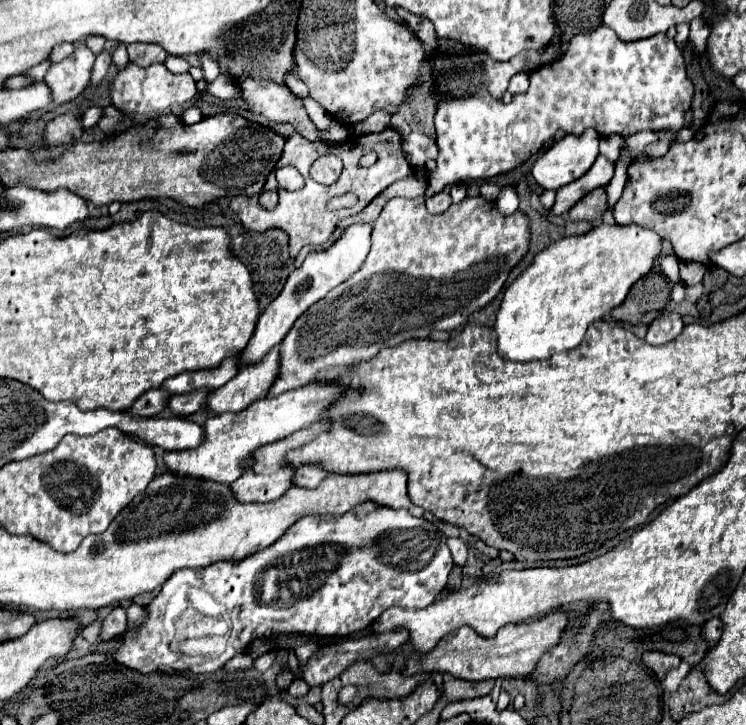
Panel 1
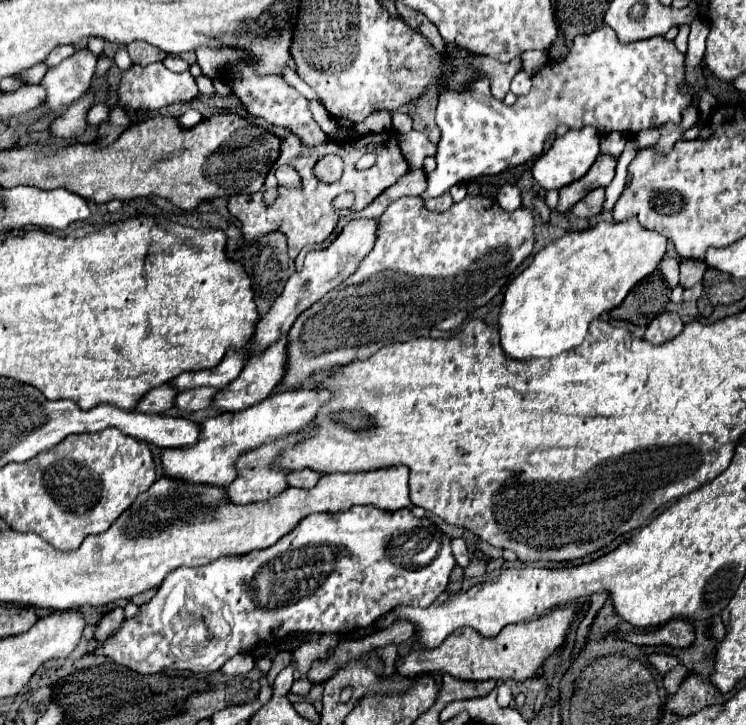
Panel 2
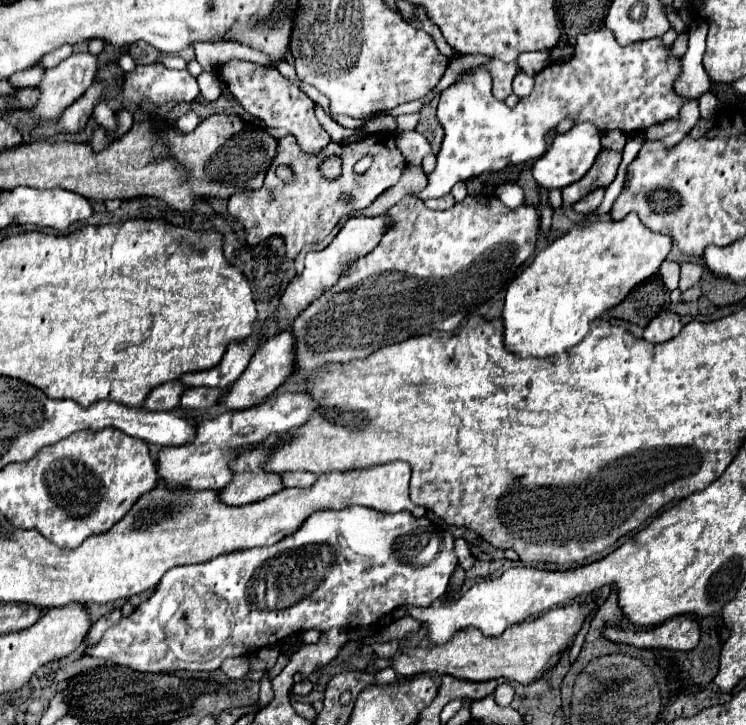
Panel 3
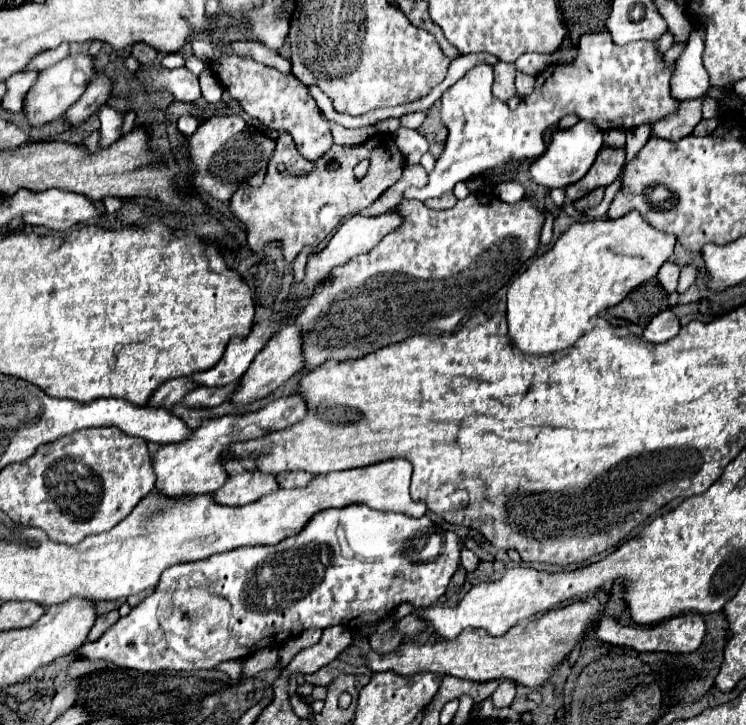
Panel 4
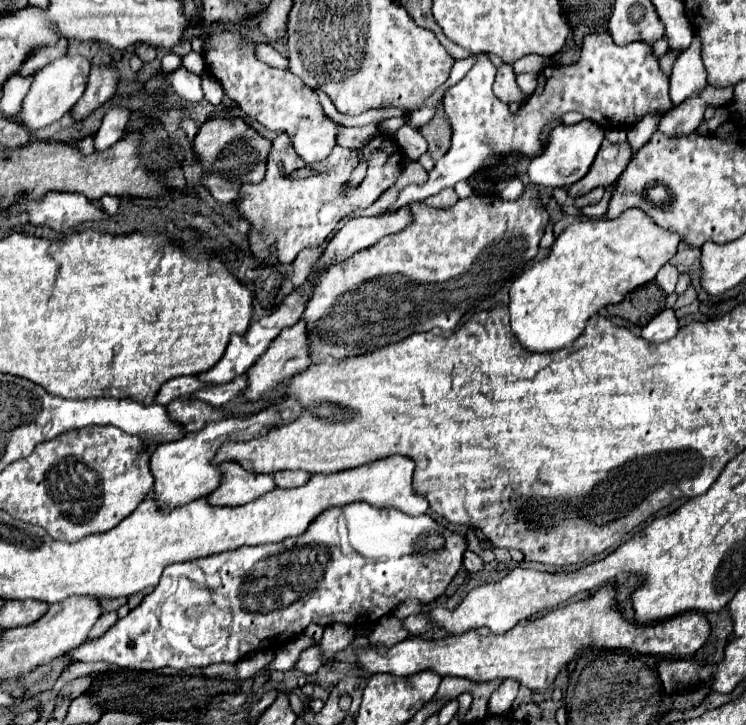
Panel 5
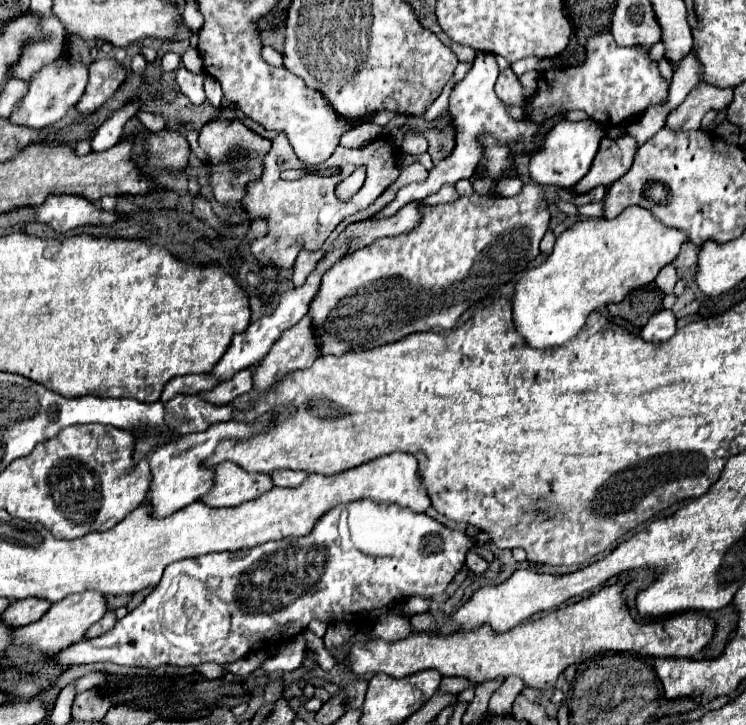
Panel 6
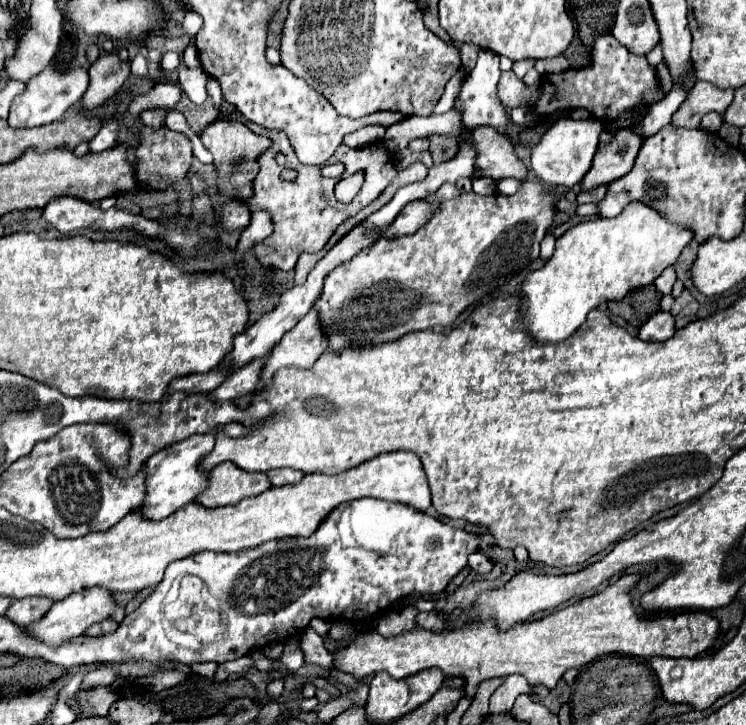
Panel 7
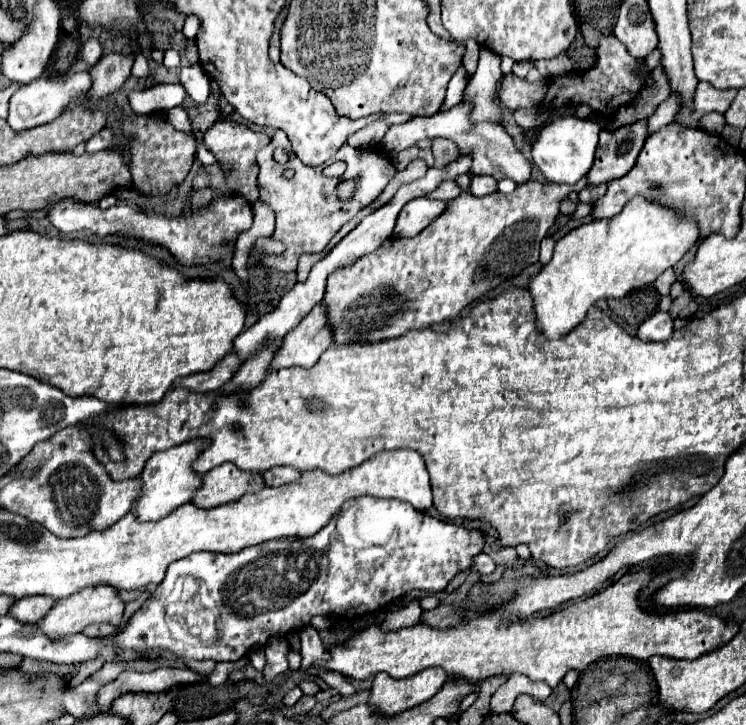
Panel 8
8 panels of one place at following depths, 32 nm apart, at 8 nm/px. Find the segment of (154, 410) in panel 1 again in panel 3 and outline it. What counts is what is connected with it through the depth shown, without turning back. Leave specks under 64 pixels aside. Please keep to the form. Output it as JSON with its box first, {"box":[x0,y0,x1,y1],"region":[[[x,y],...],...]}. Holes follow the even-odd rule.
{"box":[144,380,188,410],"region":[[[172,380],[168,384],[160,384],[154,388],[144,402],[146,410],[174,410],[180,404],[180,396],[188,388],[180,388],[180,380]]]}

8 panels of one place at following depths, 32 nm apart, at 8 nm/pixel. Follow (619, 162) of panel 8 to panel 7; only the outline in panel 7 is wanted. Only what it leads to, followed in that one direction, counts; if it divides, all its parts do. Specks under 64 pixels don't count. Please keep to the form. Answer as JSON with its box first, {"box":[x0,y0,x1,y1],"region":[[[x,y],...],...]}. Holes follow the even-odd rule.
{"box":[582,128,642,190],"region":[[[620,128],[616,134],[602,132],[600,134],[600,148],[594,156],[594,164],[582,180],[582,190],[596,188],[600,184],[610,184],[624,176],[642,146],[642,136],[632,128]]]}

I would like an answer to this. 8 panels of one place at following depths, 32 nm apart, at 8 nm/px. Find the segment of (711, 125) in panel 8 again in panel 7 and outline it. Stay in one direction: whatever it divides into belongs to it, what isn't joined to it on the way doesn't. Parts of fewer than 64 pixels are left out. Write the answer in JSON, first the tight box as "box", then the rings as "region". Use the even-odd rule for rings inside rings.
{"box":[702,112,724,133],"region":[[[710,112],[710,114],[706,114],[706,116],[702,118],[702,128],[704,128],[706,132],[716,133],[719,131],[723,121],[724,119],[720,114]]]}

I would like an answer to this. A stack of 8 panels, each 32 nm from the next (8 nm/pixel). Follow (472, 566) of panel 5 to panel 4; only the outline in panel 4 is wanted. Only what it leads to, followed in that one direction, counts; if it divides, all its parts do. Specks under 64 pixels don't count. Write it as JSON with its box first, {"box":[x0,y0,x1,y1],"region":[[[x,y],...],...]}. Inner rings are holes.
{"box":[462,548,480,572],"region":[[[462,548],[462,566],[464,566],[468,572],[472,572],[472,570],[478,568],[478,564],[480,564],[480,558],[478,558],[474,552],[470,552],[468,548]]]}

